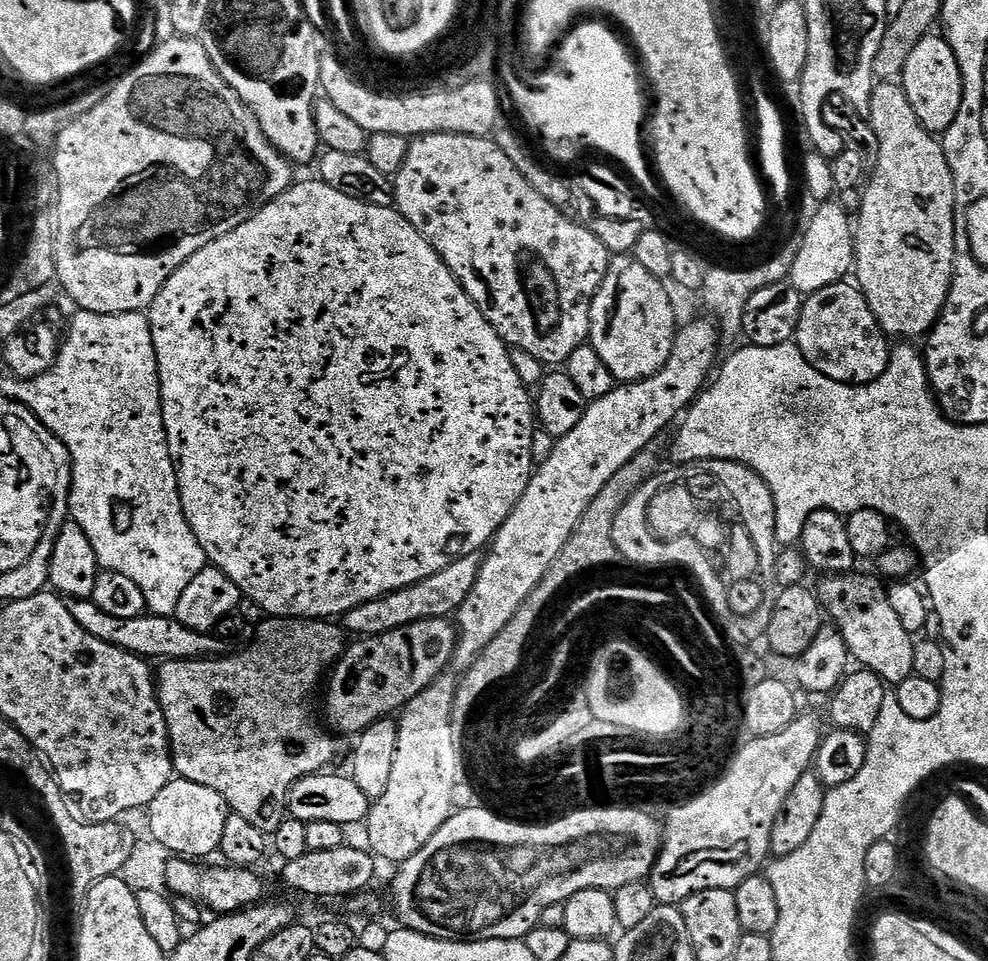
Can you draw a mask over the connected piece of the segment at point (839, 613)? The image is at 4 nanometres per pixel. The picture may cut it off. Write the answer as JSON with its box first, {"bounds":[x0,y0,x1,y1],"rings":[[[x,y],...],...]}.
{"bounds":[814,574,914,685],"rings":[[[828,574],[814,591],[837,632],[842,634],[851,659],[857,665],[873,671],[885,685],[905,683],[914,673],[914,636],[902,626],[898,613],[890,607],[887,587],[872,576]]]}

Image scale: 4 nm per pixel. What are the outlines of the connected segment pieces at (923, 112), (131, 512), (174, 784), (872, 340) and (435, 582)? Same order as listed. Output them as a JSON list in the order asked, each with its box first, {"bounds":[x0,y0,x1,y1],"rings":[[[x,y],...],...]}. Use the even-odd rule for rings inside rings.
[{"bounds":[903,34,964,134],"rings":[[[929,34],[921,38],[918,46],[911,51],[904,70],[903,90],[914,113],[918,114],[920,125],[927,132],[943,134],[958,118],[958,110],[962,106],[962,86],[964,76],[960,72],[960,59],[956,51],[946,39],[939,40],[936,34]]]},{"bounds":[26,310,206,617],"rings":[[[80,310],[75,314],[77,316],[73,318],[72,325],[68,328],[68,340],[66,336],[52,371],[37,379],[27,381],[28,397],[26,397],[26,403],[29,408],[40,410],[40,407],[48,400],[48,405],[45,406],[44,412],[42,411],[44,425],[52,431],[53,436],[64,443],[68,456],[72,460],[72,495],[68,497],[70,516],[86,534],[86,538],[90,538],[90,546],[94,546],[97,565],[110,572],[126,574],[126,578],[130,578],[130,582],[135,582],[138,585],[138,590],[142,590],[142,594],[146,598],[147,611],[151,615],[175,617],[176,607],[186,590],[186,586],[190,586],[190,582],[194,582],[194,577],[204,569],[206,557],[198,538],[194,538],[194,530],[190,530],[190,522],[186,522],[186,514],[182,510],[178,478],[176,477],[176,463],[170,454],[170,446],[162,418],[160,375],[158,374],[158,358],[154,350],[154,338],[152,337],[152,323],[144,312],[102,314],[101,312]]]},{"bounds":[147,778,230,857],"rings":[[[174,778],[162,786],[162,790],[158,790],[158,798],[154,798],[154,802],[150,802],[147,808],[148,824],[154,838],[158,838],[177,857],[219,853],[222,830],[226,826],[230,809],[218,790],[210,790],[210,786],[198,786],[198,782]]]},{"bounds":[794,282,890,384],"rings":[[[852,282],[831,284],[805,299],[794,342],[814,370],[843,384],[869,384],[890,363],[889,337],[874,318],[864,293]]]},{"bounds":[342,556,481,638],"rings":[[[459,556],[450,566],[438,570],[438,574],[430,574],[430,578],[422,578],[422,582],[399,588],[385,596],[374,598],[362,606],[354,606],[342,617],[342,624],[353,637],[367,638],[380,636],[383,632],[398,630],[402,626],[410,626],[423,620],[443,620],[459,613],[464,607],[470,590],[474,590],[474,582],[478,578],[481,557]]]}]

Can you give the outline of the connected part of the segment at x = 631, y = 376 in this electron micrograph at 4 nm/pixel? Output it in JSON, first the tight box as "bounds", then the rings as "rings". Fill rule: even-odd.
{"bounds":[590,254,678,382],"rings":[[[620,254],[611,261],[608,277],[592,300],[590,343],[618,382],[645,380],[659,372],[670,358],[678,323],[676,308],[664,284],[665,281],[650,274],[646,266]]]}

